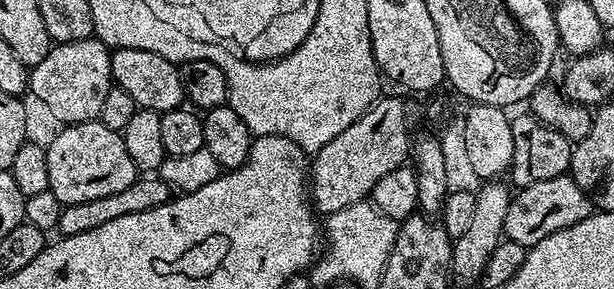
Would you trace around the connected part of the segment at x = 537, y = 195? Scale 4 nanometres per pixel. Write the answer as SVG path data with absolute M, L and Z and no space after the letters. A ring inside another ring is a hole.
M572 174L551 177L551 181L535 181L520 188L510 198L504 238L510 243L518 243L528 249L543 241L543 237L557 235L559 229L567 229L583 221L588 215L594 214L594 211L593 203L587 197L587 193L579 189Z

